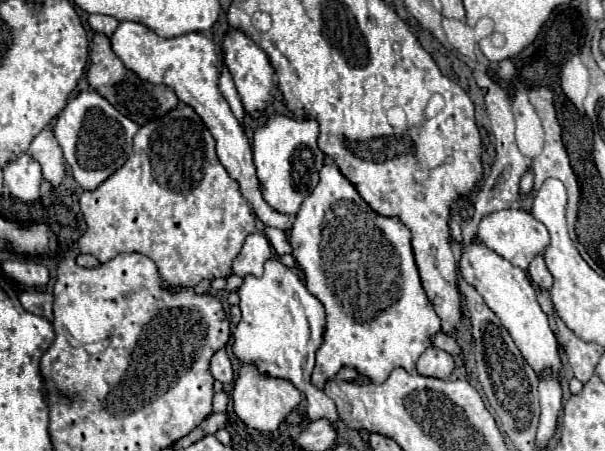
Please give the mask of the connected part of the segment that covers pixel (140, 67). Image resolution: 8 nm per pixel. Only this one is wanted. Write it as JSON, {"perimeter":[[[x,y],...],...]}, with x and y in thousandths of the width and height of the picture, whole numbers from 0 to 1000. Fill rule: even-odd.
{"perimeter":[[[203,47],[203,51],[197,51],[197,64],[187,73],[183,100],[187,100],[190,122],[217,157],[230,162],[230,171],[236,171],[240,180],[283,188],[289,197],[293,215],[322,242],[322,251],[336,264],[336,273],[342,277],[342,286],[349,290],[349,299],[359,313],[362,357],[369,361],[375,384],[398,410],[398,428],[418,459],[425,486],[438,499],[448,499],[448,503],[458,503],[468,512],[481,508],[481,499],[484,499],[481,481],[468,481],[464,472],[455,472],[435,446],[435,437],[428,428],[428,401],[421,392],[421,366],[418,366],[418,339],[415,339],[412,313],[408,313],[398,277],[392,273],[388,255],[382,251],[379,228],[372,224],[372,215],[365,211],[365,202],[359,193],[362,126],[359,126],[355,95],[345,82],[339,82],[336,73],[309,73],[309,78],[289,82],[289,86],[266,86],[253,64],[246,64],[240,55]]]}

